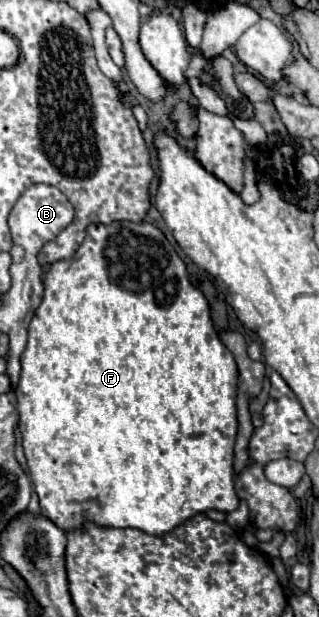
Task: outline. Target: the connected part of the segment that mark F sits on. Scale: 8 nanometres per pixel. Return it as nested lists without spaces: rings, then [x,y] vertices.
[[[112,222],[112,224],[90,224],[86,228],[86,238],[80,244],[78,252],[68,258],[68,260],[58,260],[50,266],[50,270],[44,274],[44,296],[40,306],[36,308],[30,326],[28,326],[28,344],[20,356],[20,364],[22,364],[22,372],[20,372],[20,380],[16,386],[16,408],[20,414],[20,432],[22,432],[22,444],[24,444],[24,454],[28,460],[28,468],[32,474],[32,482],[34,482],[34,490],[40,496],[40,506],[42,506],[42,514],[46,518],[50,518],[54,524],[58,524],[58,528],[62,530],[72,530],[78,528],[82,524],[82,520],[90,520],[98,526],[112,526],[112,528],[138,528],[146,534],[152,536],[162,536],[166,532],[170,532],[172,528],[176,528],[178,524],[182,524],[182,520],[188,520],[190,516],[198,514],[198,512],[206,512],[206,510],[220,510],[220,512],[232,512],[238,508],[236,502],[236,490],[234,490],[234,442],[236,442],[236,432],[238,432],[238,420],[236,420],[236,392],[238,392],[238,366],[236,360],[232,356],[232,352],[218,340],[218,332],[214,330],[212,318],[210,318],[210,306],[208,300],[204,298],[204,294],[192,286],[190,278],[188,278],[188,270],[186,264],[180,260],[180,256],[176,254],[174,246],[166,240],[166,236],[150,222]]]

